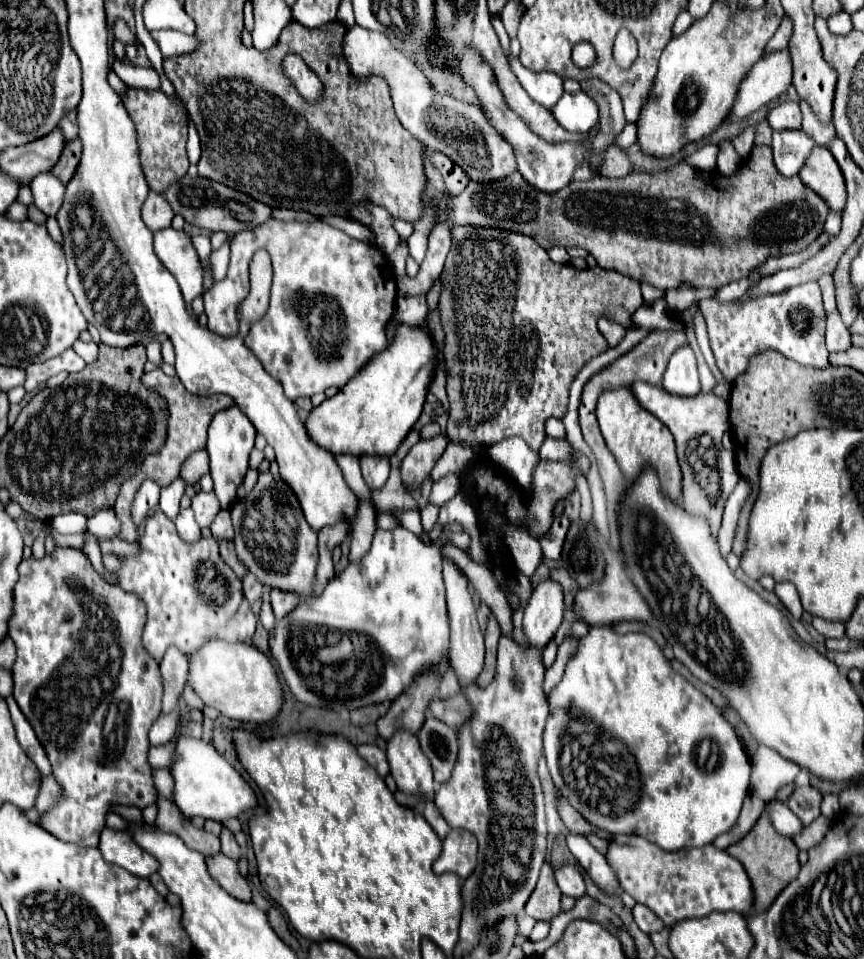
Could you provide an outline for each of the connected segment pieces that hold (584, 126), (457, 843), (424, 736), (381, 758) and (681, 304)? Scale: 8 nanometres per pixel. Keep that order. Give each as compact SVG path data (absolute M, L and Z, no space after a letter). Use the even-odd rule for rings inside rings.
M583 91L577 95L563 93L563 97L553 107L553 117L563 129L573 133L587 133L599 121L597 105Z
M451 829L443 841L443 851L433 863L435 873L453 871L467 879L477 865L477 839L467 829Z
M427 715L423 727L417 733L419 745L423 753L429 757L433 773L435 773L435 783L441 785L451 777L451 769L457 759L457 737L455 729L445 725L443 721Z
M359 745L357 751L359 751L359 755L361 755L371 767L377 769L377 773L379 773L381 777L385 777L385 775L389 773L389 763L387 763L385 751L381 751L381 749L375 747L375 745Z
M671 289L671 291L665 291L665 301L667 301L667 307L677 311L677 309L685 309L689 307L693 301L701 301L705 297L713 297L715 291L711 289Z

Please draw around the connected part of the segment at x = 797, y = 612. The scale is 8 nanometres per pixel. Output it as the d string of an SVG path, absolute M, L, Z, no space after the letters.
M777 583L777 585L775 585L775 595L779 597L779 601L787 607L787 611L789 611L793 617L801 617L803 607L801 607L799 593L797 593L795 585L791 585L791 583Z

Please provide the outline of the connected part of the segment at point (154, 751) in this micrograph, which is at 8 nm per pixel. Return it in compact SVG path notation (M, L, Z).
M165 743L161 747L151 747L151 751L149 751L149 763L153 767L169 767L171 759L173 759L173 755L169 749L169 743Z

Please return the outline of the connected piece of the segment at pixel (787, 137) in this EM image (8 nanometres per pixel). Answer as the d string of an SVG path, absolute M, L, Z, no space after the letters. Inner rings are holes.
M803 129L775 131L771 149L773 149L773 157L779 173L787 177L797 175L815 147L817 147L815 139L807 135Z

